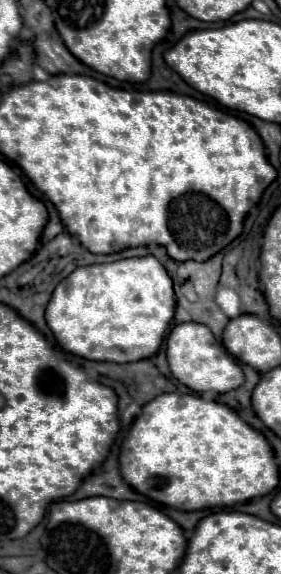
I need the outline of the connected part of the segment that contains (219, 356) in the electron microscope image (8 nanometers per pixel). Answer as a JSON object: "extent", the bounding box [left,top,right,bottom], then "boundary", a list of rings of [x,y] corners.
{"extent":[167,322,245,394],"boundary":[[[197,322],[177,324],[171,330],[171,334],[167,338],[167,360],[169,360],[171,374],[181,384],[185,384],[187,388],[191,388],[195,392],[225,394],[229,390],[239,388],[245,382],[245,374],[239,368],[239,364],[235,362],[235,358],[223,350],[223,346],[215,340],[215,336],[211,334],[211,330],[207,326],[197,324]]]}

